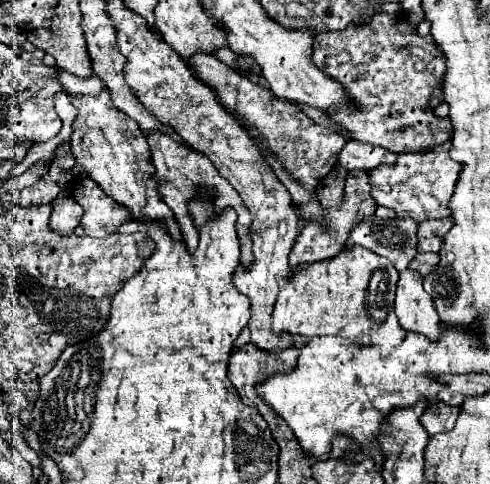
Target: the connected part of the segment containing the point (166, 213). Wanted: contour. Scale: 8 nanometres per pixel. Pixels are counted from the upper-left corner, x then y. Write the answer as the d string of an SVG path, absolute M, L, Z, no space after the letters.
M106 87L98 95L70 95L70 103L78 111L72 123L74 133L70 139L76 165L84 167L86 173L104 189L104 193L128 207L132 219L164 219L168 233L174 239L182 239L172 211L168 209L168 205L164 205L164 201L160 201L158 183L152 179L154 165L150 159L150 149L140 127L128 115L114 107Z

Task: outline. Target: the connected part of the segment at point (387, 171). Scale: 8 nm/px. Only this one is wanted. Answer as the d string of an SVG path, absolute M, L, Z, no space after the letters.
M450 141L432 147L432 151L414 151L400 153L396 163L376 167L370 171L372 181L372 197L378 205L388 207L396 213L396 217L416 219L422 223L424 219L444 219L450 215L448 201L452 197L460 163L450 159Z

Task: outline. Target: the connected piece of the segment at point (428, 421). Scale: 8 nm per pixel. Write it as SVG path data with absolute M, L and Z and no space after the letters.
M440 403L436 407L428 407L424 411L424 415L420 417L420 423L424 425L424 429L430 435L446 433L454 428L458 413L460 413L460 407L448 407L448 405Z

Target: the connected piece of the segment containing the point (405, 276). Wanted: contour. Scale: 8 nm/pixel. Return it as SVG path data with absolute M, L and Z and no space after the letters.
M414 269L400 271L394 311L404 329L424 333L430 339L438 339L440 319L436 315L432 297L424 291L422 283L424 283L424 277L418 271Z

